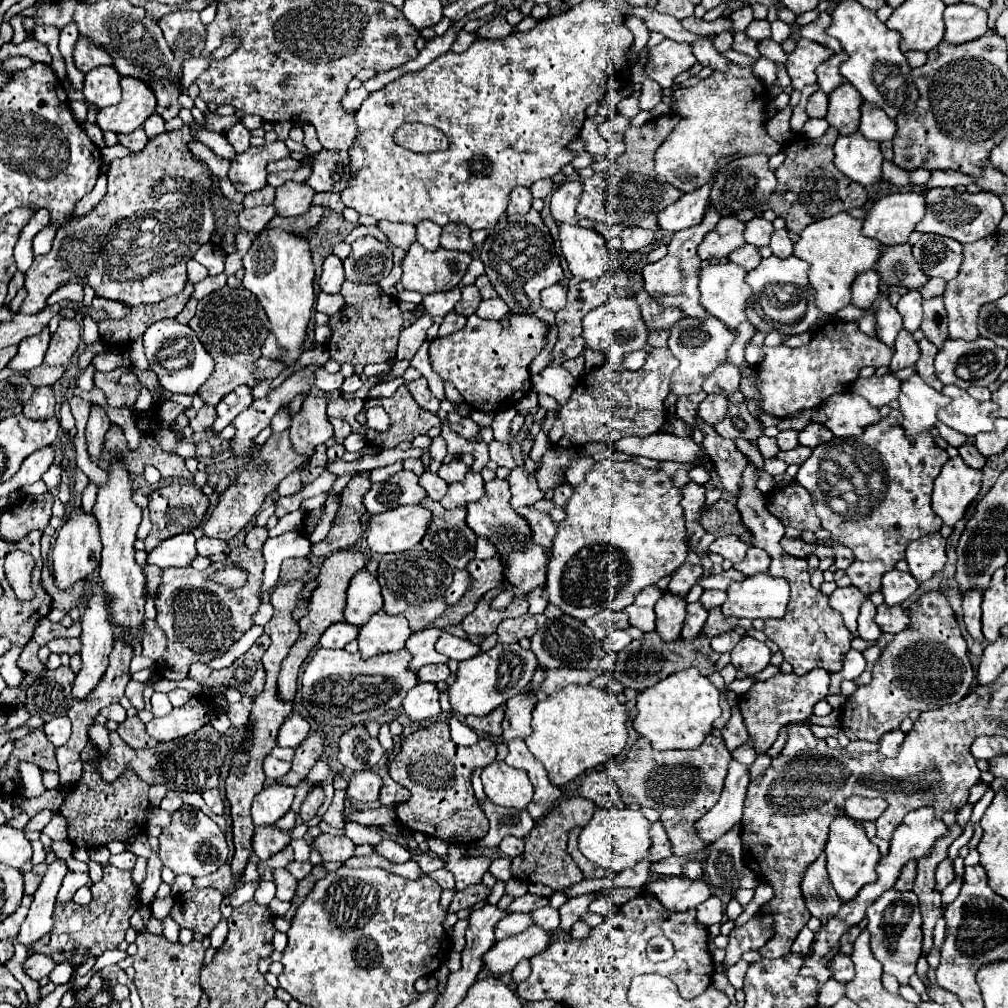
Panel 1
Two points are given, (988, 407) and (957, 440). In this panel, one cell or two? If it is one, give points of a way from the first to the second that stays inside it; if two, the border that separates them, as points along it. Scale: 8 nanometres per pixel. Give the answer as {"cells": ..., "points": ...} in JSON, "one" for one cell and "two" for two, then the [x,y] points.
{"cells":"two","points":[[938,420],[945,423],[945,425],[952,427],[954,430],[960,431],[961,433],[963,433],[963,435],[966,436]]}

